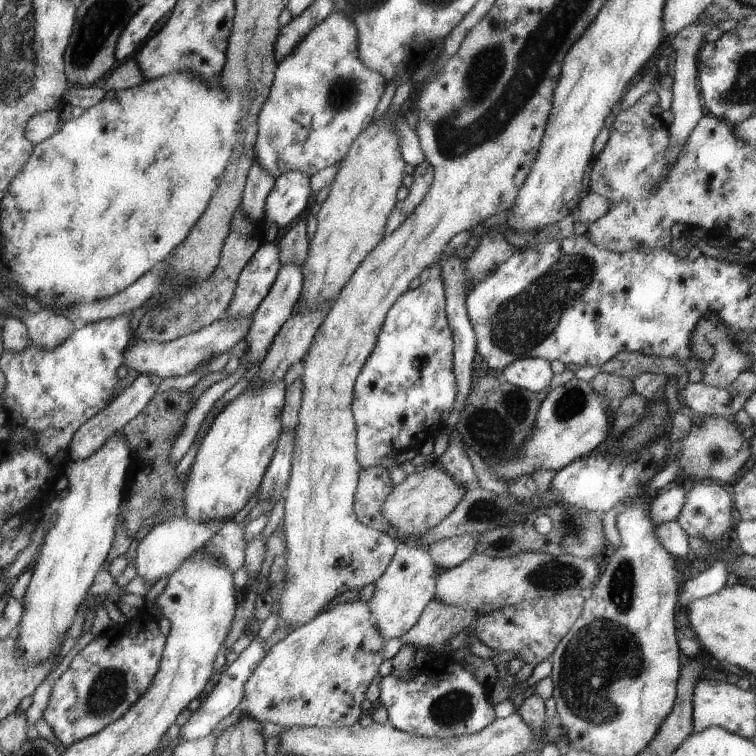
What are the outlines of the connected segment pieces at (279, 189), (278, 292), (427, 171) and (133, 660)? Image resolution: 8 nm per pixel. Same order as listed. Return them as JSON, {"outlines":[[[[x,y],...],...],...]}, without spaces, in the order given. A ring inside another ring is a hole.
{"outlines":[[[[299,171],[284,172],[275,179],[274,189],[264,208],[264,220],[268,221],[273,232],[292,224],[306,210],[312,194],[308,180],[311,178]]],[[[287,263],[282,266],[267,299],[253,313],[252,328],[248,336],[244,338],[248,342],[248,348],[245,352],[248,357],[247,368],[251,368],[254,363],[265,358],[276,334],[280,331],[280,328],[283,328],[284,322],[296,312],[296,307],[303,290],[303,271],[301,266],[302,264],[299,265],[298,263]]],[[[426,162],[416,167],[413,174],[414,184],[409,189],[410,193],[402,202],[396,204],[391,217],[388,220],[387,232],[394,233],[410,215],[427,197],[427,193],[431,191],[431,184],[434,182],[434,170],[432,166]]],[[[144,615],[137,620],[127,620],[124,625],[111,626],[79,652],[70,662],[68,670],[54,684],[50,701],[43,713],[43,719],[52,727],[62,749],[103,731],[125,715],[148,692],[162,666],[166,643],[167,636],[160,632],[157,620],[151,615]]]]}

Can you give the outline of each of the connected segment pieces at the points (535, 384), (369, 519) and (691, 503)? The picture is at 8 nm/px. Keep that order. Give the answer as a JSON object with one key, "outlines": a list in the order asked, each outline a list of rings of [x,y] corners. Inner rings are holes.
{"outlines":[[[[525,357],[504,368],[501,376],[506,383],[517,388],[540,393],[548,390],[554,374],[550,368],[550,361],[539,357]]],[[[385,467],[362,468],[354,499],[354,512],[359,521],[369,528],[392,532],[391,522],[384,516],[384,504],[393,491],[393,482]]],[[[697,482],[687,487],[686,501],[676,521],[688,537],[715,542],[734,524],[732,508],[735,500],[720,484]]]]}

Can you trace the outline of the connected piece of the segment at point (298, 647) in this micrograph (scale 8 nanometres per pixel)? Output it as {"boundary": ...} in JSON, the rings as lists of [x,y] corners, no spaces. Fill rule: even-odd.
{"boundary":[[[350,600],[334,610],[320,612],[306,625],[297,627],[284,640],[270,648],[265,660],[255,669],[246,684],[240,707],[259,722],[274,723],[282,729],[293,727],[352,727],[360,718],[360,702],[370,682],[378,676],[384,651],[384,636],[379,632],[368,602]]]}

